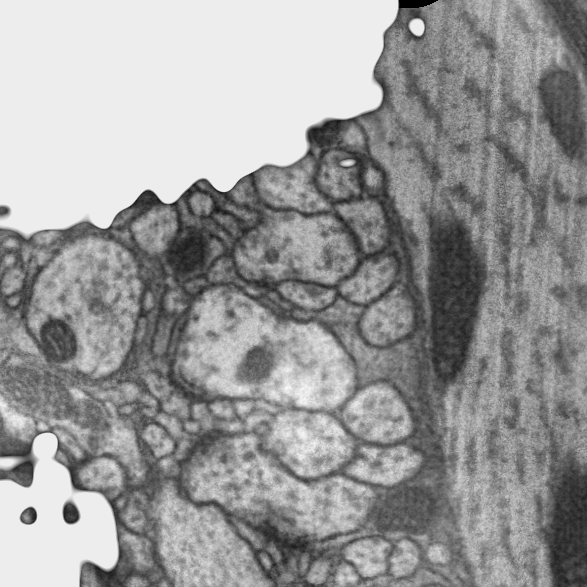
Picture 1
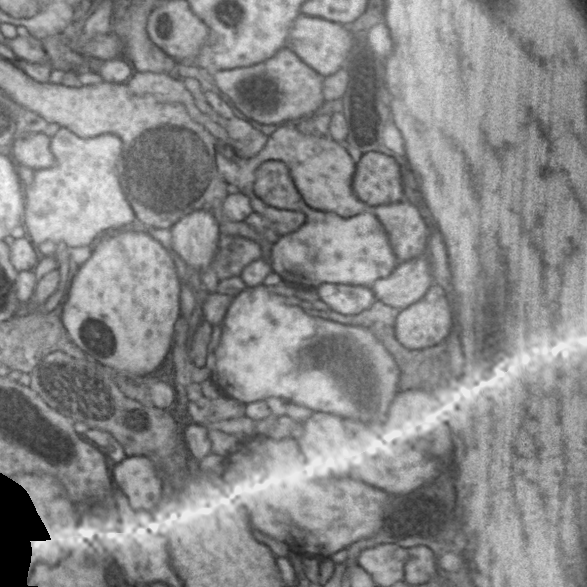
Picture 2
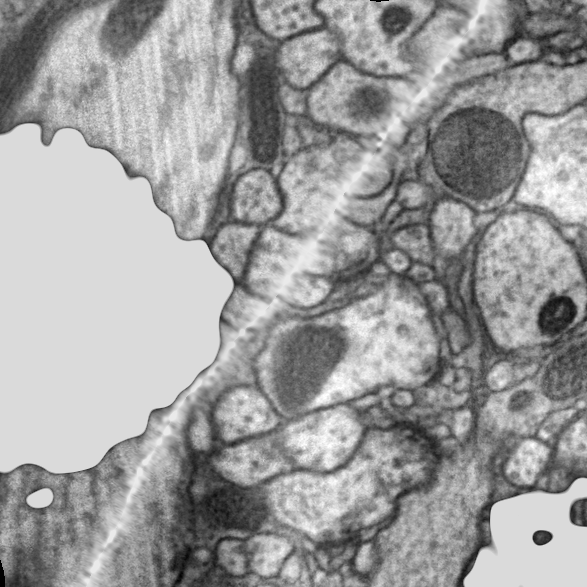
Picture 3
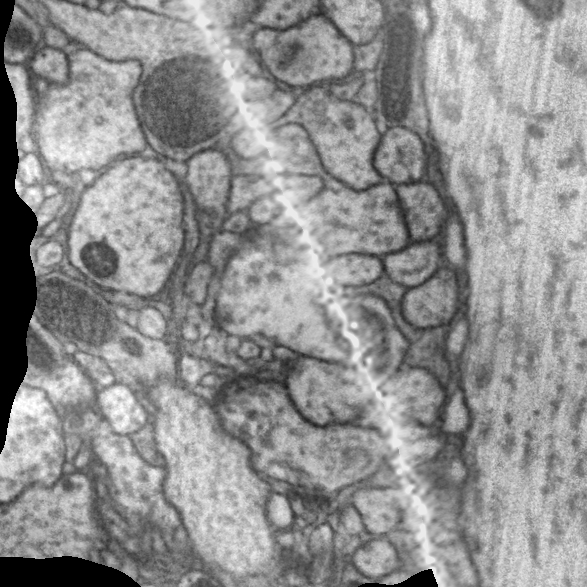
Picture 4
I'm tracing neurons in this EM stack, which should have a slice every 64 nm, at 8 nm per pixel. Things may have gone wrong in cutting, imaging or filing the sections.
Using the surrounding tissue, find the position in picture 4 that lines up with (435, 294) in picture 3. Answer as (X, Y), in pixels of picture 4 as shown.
(222, 244)

